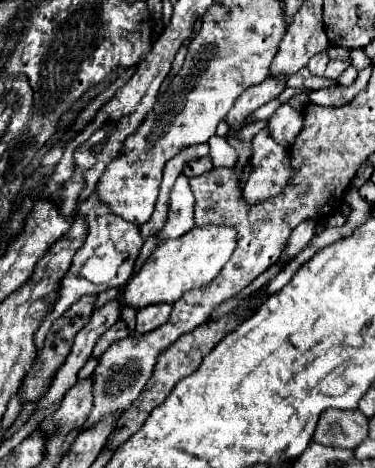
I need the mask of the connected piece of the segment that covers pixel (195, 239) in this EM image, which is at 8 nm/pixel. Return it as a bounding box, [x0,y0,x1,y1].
[123,225,237,309]

